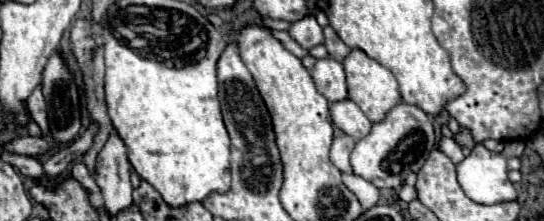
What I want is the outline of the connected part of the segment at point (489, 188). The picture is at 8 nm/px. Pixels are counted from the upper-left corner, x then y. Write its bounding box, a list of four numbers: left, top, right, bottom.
[457,144,517,204]

